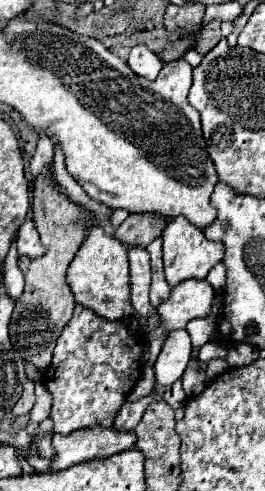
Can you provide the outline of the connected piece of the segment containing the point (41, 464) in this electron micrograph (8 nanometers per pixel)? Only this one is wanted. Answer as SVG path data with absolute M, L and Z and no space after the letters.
M32 445L27 460L35 470L42 473L47 473L51 465L49 459L43 459L38 455L35 445Z

